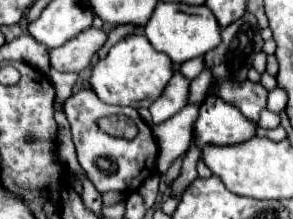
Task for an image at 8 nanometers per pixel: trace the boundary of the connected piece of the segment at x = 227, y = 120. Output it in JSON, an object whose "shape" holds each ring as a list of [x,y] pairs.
{"shape":[[[210,96],[194,124],[194,144],[204,146],[230,146],[250,140],[256,124],[250,124],[232,104],[226,104],[218,96]]]}

